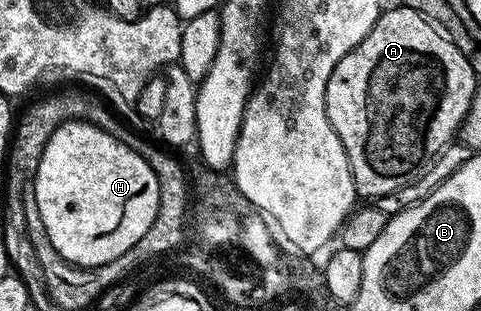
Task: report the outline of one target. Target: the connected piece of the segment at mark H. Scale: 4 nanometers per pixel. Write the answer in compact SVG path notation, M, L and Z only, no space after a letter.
M69 120L53 129L36 169L35 184L36 203L46 234L61 257L76 268L93 268L118 260L122 252L130 252L150 232L150 224L158 216L160 185L154 168L138 151L91 122Z

